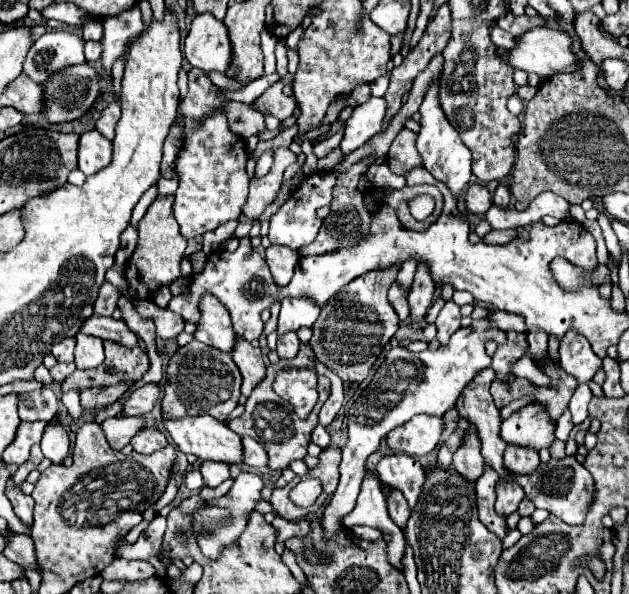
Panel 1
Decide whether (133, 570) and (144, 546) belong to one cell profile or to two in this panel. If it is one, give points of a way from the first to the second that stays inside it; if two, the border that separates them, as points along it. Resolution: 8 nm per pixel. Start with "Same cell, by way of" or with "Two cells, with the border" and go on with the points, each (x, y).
Two cells, with the border (115, 559), (126, 559), (129, 561), (138, 561), (141, 559), (150, 560), (151, 563), (155, 565), (155, 567), (157, 567), (157, 575)

